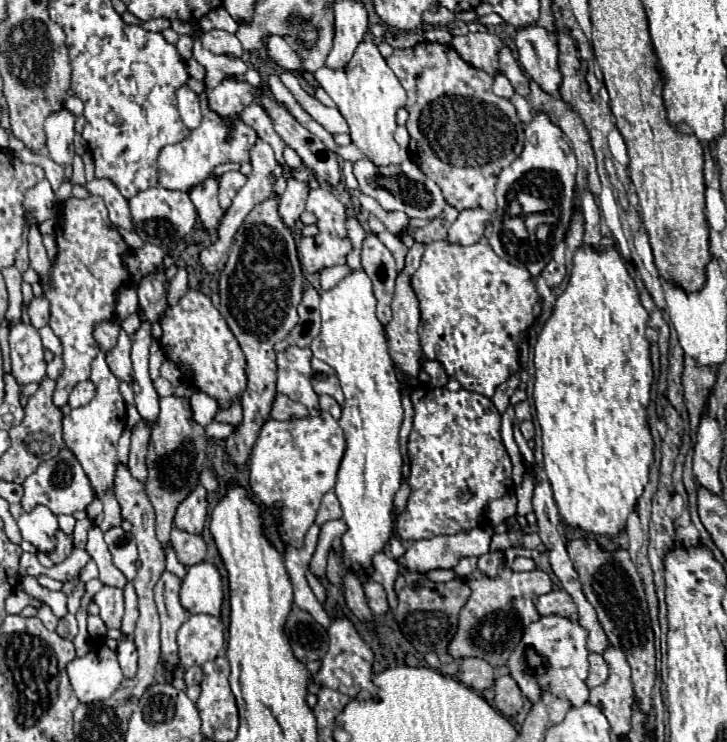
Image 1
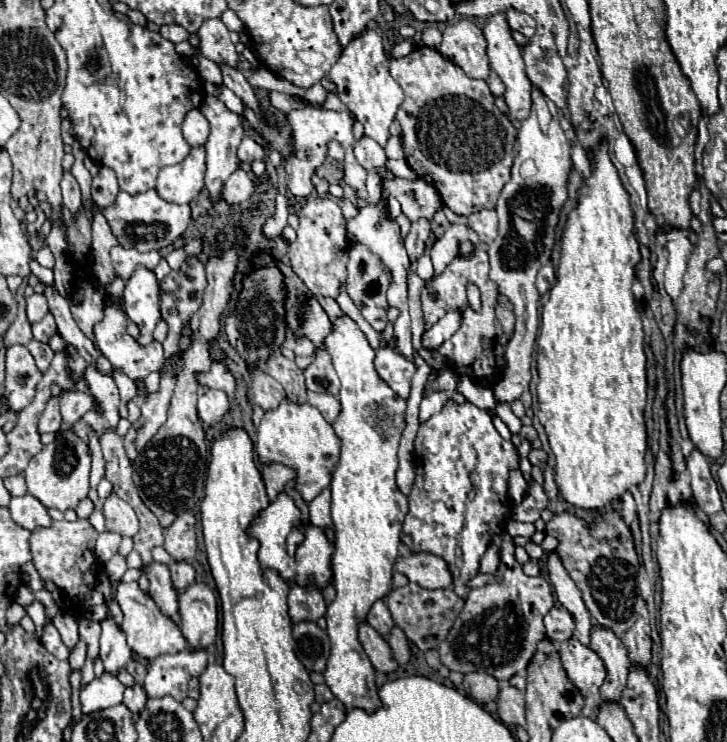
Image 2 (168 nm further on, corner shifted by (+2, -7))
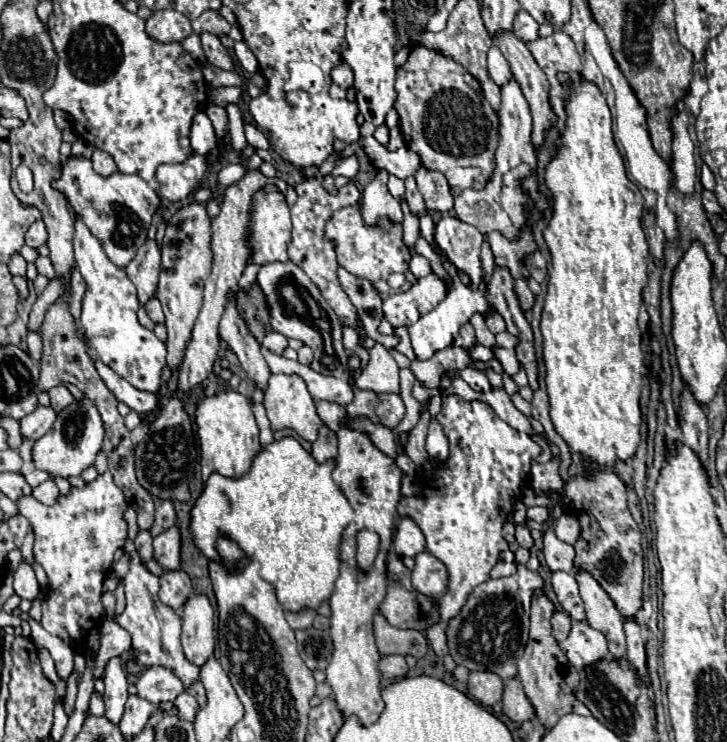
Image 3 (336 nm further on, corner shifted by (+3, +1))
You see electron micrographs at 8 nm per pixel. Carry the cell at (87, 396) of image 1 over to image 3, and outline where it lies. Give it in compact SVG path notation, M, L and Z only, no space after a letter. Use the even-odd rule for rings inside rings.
M53 386L47 394L51 398L51 408L55 412L61 412L63 408L67 408L73 402L73 396L71 396L71 392L65 386Z

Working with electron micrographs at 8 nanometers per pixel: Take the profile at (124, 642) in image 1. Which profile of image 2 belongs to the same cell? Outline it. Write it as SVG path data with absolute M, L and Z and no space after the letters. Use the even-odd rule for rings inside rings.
M134 684L134 686L128 686L124 690L124 704L136 714L134 720L138 718L138 712L142 710L142 704L146 704L146 692L140 684Z

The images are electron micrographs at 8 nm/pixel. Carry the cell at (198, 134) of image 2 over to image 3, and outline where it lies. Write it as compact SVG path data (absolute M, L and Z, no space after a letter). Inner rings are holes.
M199 112L193 118L193 128L191 128L191 146L197 154L207 156L215 146L217 146L217 138L215 138L215 130L211 120L207 118L205 112Z

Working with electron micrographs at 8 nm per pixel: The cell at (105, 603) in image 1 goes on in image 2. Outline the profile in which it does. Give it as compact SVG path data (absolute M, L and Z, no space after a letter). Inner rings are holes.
M108 612L102 624L102 638L100 638L100 658L104 662L106 672L116 674L126 662L132 658L132 650L126 644L126 636L122 628L114 622L114 616Z

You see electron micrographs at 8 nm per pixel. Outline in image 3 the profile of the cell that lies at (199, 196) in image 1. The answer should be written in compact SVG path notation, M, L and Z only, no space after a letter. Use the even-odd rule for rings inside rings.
M209 104L209 106L205 108L205 114L207 114L209 120L213 122L217 138L223 138L225 132L227 132L227 112L225 112L225 108L215 106L215 104Z

